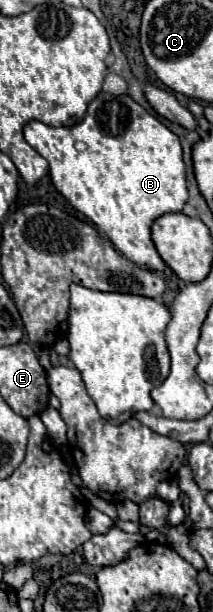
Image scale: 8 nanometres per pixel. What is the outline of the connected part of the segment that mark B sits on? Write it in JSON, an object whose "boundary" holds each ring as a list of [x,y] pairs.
{"boundary":[[[100,92],[88,106],[86,118],[72,128],[54,128],[38,120],[32,120],[24,128],[26,142],[50,164],[50,176],[56,190],[84,216],[88,216],[100,232],[104,232],[112,244],[132,262],[146,266],[148,270],[164,270],[166,264],[160,258],[152,238],[150,226],[156,218],[168,212],[182,212],[188,200],[186,166],[182,160],[182,146],[174,132],[170,132],[158,118],[144,110],[130,96],[112,96]]]}

